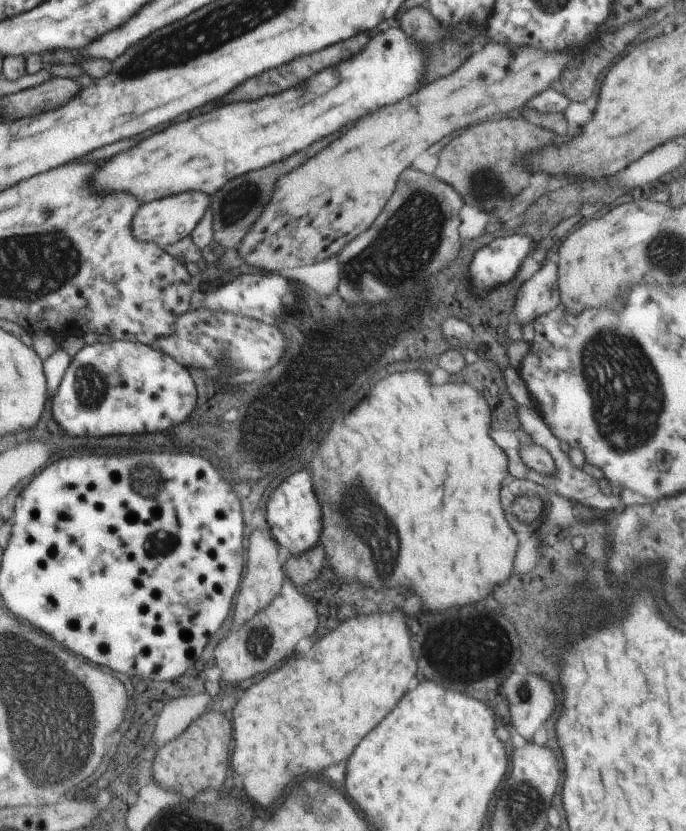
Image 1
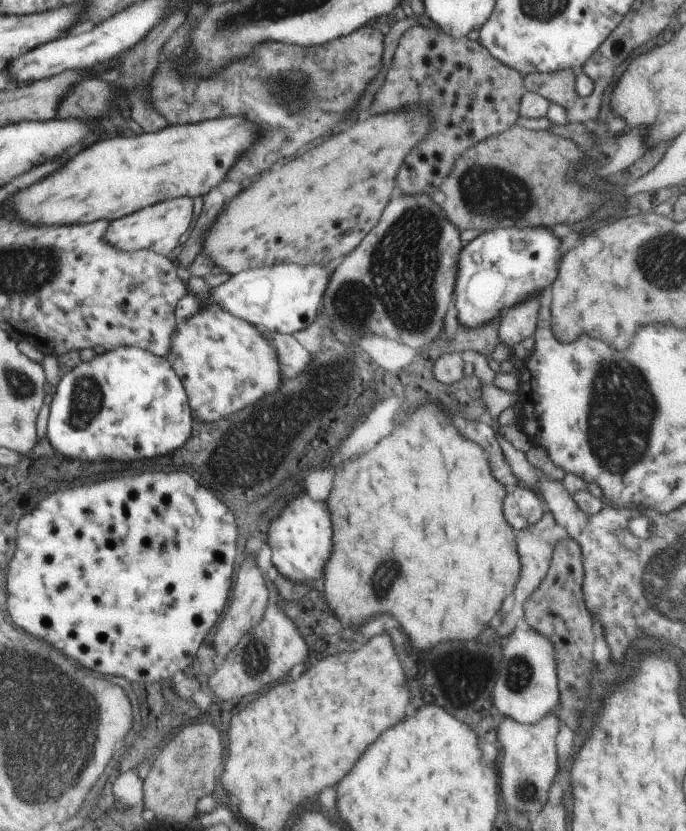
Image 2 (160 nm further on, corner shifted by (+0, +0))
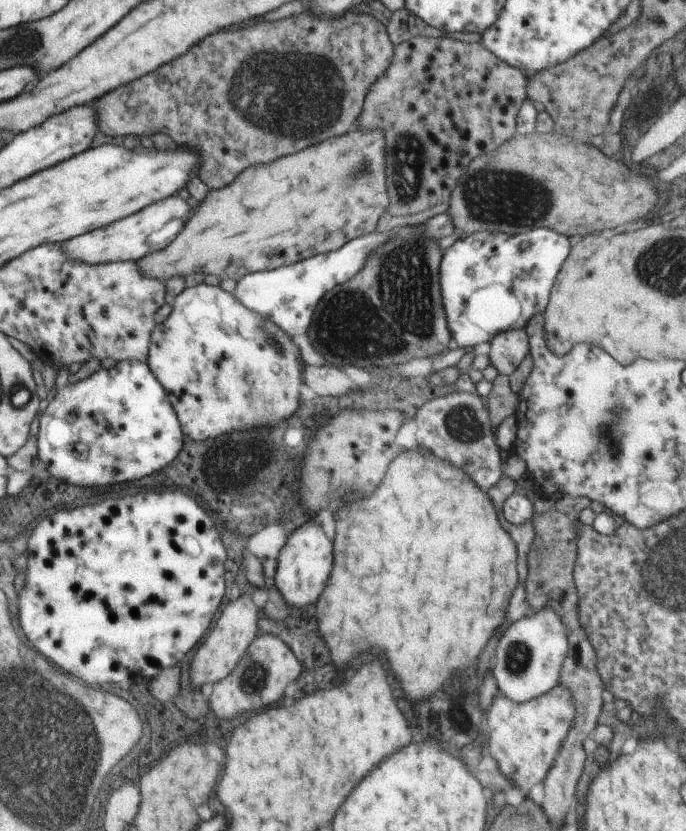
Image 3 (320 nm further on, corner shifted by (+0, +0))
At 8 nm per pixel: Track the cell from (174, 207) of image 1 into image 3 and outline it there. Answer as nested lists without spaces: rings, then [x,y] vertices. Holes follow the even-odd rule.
[[[164,198],[164,202],[154,202],[148,206],[148,210],[140,210],[140,214],[132,214],[128,218],[122,218],[120,222],[113,222],[104,228],[81,234],[78,237],[68,239],[63,244],[67,256],[72,261],[99,265],[102,263],[117,263],[126,261],[137,261],[147,254],[159,252],[166,249],[170,242],[180,234],[184,224],[190,218],[190,208],[186,200],[176,198]]]

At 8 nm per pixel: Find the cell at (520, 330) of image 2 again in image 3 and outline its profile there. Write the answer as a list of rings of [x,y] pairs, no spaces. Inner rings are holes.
[[[526,328],[500,332],[490,344],[490,362],[499,374],[506,376],[516,372],[530,346]]]

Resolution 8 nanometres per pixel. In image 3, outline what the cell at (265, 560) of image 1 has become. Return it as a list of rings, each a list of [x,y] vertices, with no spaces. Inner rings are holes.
[[[250,593],[239,594],[232,598],[229,604],[224,606],[223,614],[219,621],[216,622],[211,634],[208,634],[207,641],[196,650],[194,660],[190,666],[190,686],[194,690],[198,690],[204,684],[215,684],[223,681],[236,668],[236,664],[240,662],[240,658],[244,656],[244,652],[250,646],[250,642],[254,640],[259,632],[258,619],[261,618],[260,608],[254,602],[254,596]]]

